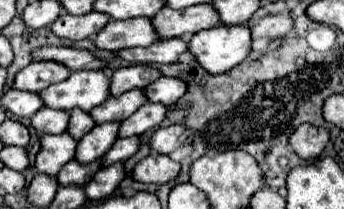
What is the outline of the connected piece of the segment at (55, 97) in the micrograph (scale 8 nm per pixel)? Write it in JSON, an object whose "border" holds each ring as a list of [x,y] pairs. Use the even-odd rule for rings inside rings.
{"border":[[[77,70],[71,72],[67,80],[45,88],[41,92],[41,98],[49,108],[57,110],[81,108],[89,112],[109,98],[109,86],[111,80],[103,70]]]}

